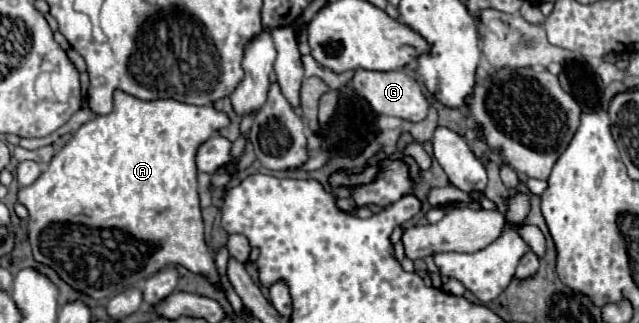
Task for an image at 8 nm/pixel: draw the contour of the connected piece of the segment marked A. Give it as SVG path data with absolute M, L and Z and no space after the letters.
M115 90L113 94L113 112L107 116L97 116L85 122L77 134L61 148L61 152L51 160L47 170L29 186L19 190L19 202L25 204L29 210L29 242L33 248L33 258L57 270L57 274L75 290L89 294L91 298L111 298L129 286L139 284L141 280L153 276L155 272L167 266L183 266L195 274L205 276L213 286L221 286L221 276L215 264L215 258L209 254L205 238L203 238L203 220L201 208L197 208L197 168L195 168L195 154L197 148L207 142L217 130L229 126L229 116L223 110L215 110L213 106L195 106L185 104L173 98L159 98L159 100L139 100L123 90Z

